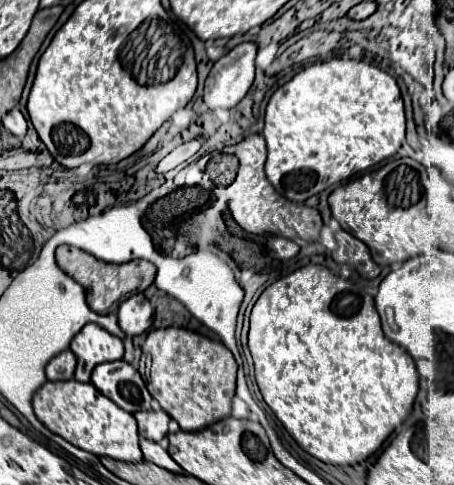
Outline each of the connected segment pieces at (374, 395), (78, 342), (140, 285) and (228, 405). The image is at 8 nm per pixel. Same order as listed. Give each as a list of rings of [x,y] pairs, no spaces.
[[[304,266],[300,270],[294,270],[292,274],[276,280],[272,286],[268,286],[262,296],[258,298],[258,302],[252,308],[252,316],[250,316],[250,334],[248,334],[248,348],[250,354],[254,358],[254,370],[256,370],[256,382],[258,388],[264,396],[264,402],[272,408],[272,412],[278,416],[278,420],[284,424],[284,428],[292,434],[292,438],[314,458],[326,462],[326,464],[336,464],[336,466],[352,466],[352,464],[360,464],[366,458],[370,458],[374,452],[378,452],[382,448],[382,444],[386,442],[386,438],[410,416],[416,394],[420,390],[420,374],[416,370],[416,364],[412,360],[412,356],[398,344],[390,342],[384,338],[382,326],[380,326],[380,316],[374,308],[374,298],[360,290],[356,284],[352,284],[350,280],[344,280],[336,274],[332,274],[328,268],[324,266]]]
[[[86,324],[72,340],[70,350],[76,354],[78,366],[74,378],[78,382],[90,382],[90,374],[96,364],[114,362],[124,356],[124,344],[98,324]]]
[[[60,246],[56,250],[56,262],[70,278],[74,278],[86,290],[88,306],[98,314],[114,312],[114,308],[118,308],[124,300],[144,292],[150,284],[154,284],[154,278],[156,278],[156,268],[146,260],[132,260],[126,264],[108,264],[84,250],[70,248],[70,246]]]
[[[160,328],[148,332],[142,350],[152,358],[148,392],[182,430],[202,430],[230,416],[236,390],[236,360],[222,342],[184,328]]]

